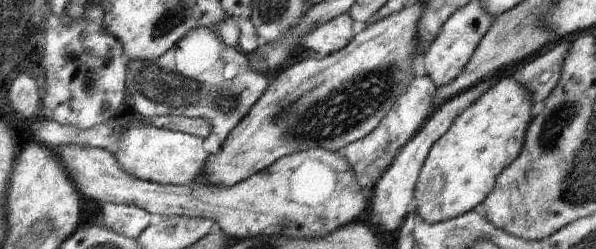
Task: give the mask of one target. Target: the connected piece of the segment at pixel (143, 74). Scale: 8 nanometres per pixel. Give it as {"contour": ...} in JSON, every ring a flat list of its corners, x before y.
{"contour":[[205,27,190,30,163,56,155,60,131,61,126,67,126,90,131,98,132,113,139,112,145,118,179,115,205,119,210,122,212,133,221,144,270,85,267,75,249,68,245,52,229,46,213,29]]}

